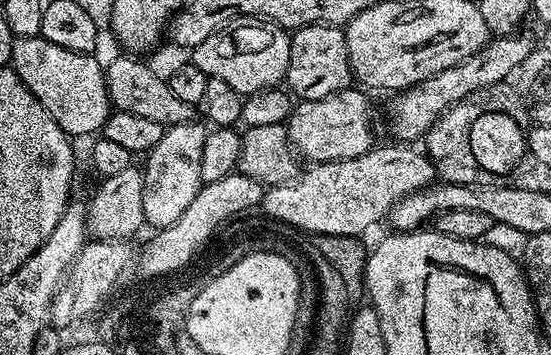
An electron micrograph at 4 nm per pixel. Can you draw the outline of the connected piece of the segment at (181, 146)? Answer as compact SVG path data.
M193 120L169 126L156 147L145 156L147 165L142 169L145 179L144 213L147 224L154 229L176 223L204 184L200 175L200 160L208 129L199 123Z

